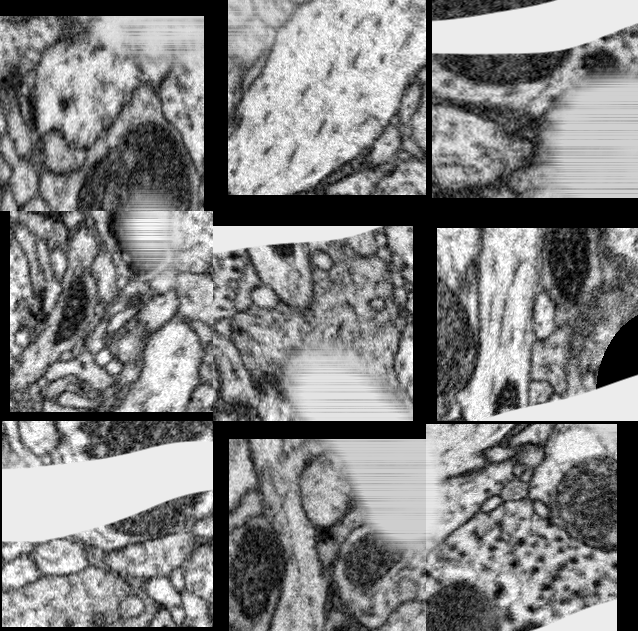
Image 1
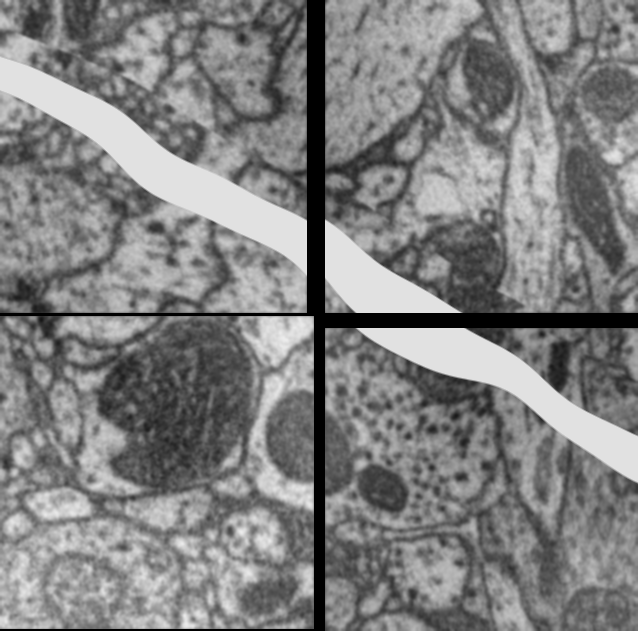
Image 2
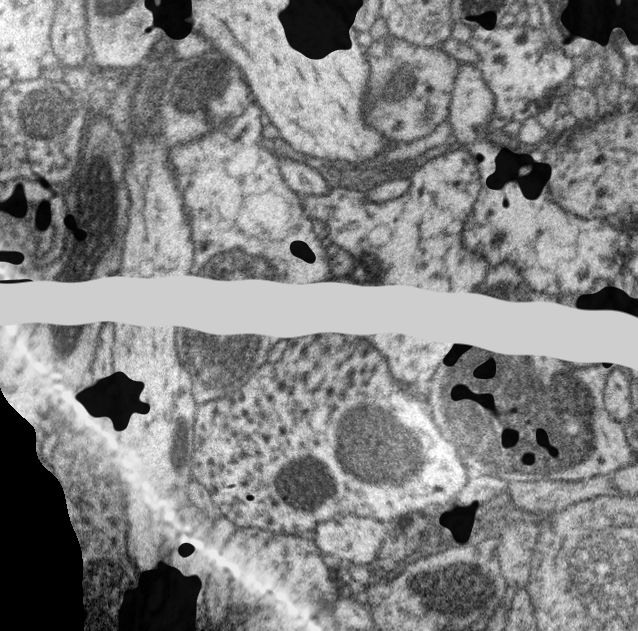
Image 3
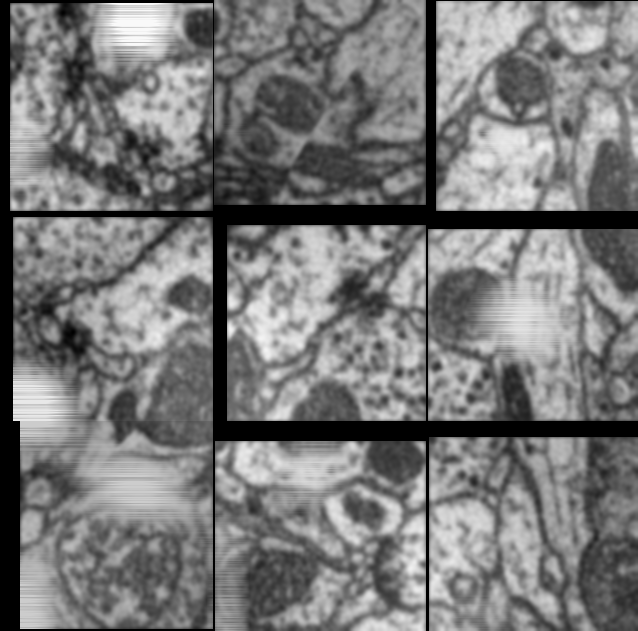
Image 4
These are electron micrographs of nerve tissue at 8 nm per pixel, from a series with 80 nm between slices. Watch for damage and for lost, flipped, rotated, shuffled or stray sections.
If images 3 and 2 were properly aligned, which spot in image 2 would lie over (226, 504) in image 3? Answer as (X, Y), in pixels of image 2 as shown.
(467, 506)

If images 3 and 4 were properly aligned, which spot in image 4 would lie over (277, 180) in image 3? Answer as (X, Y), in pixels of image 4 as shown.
(447, 178)

